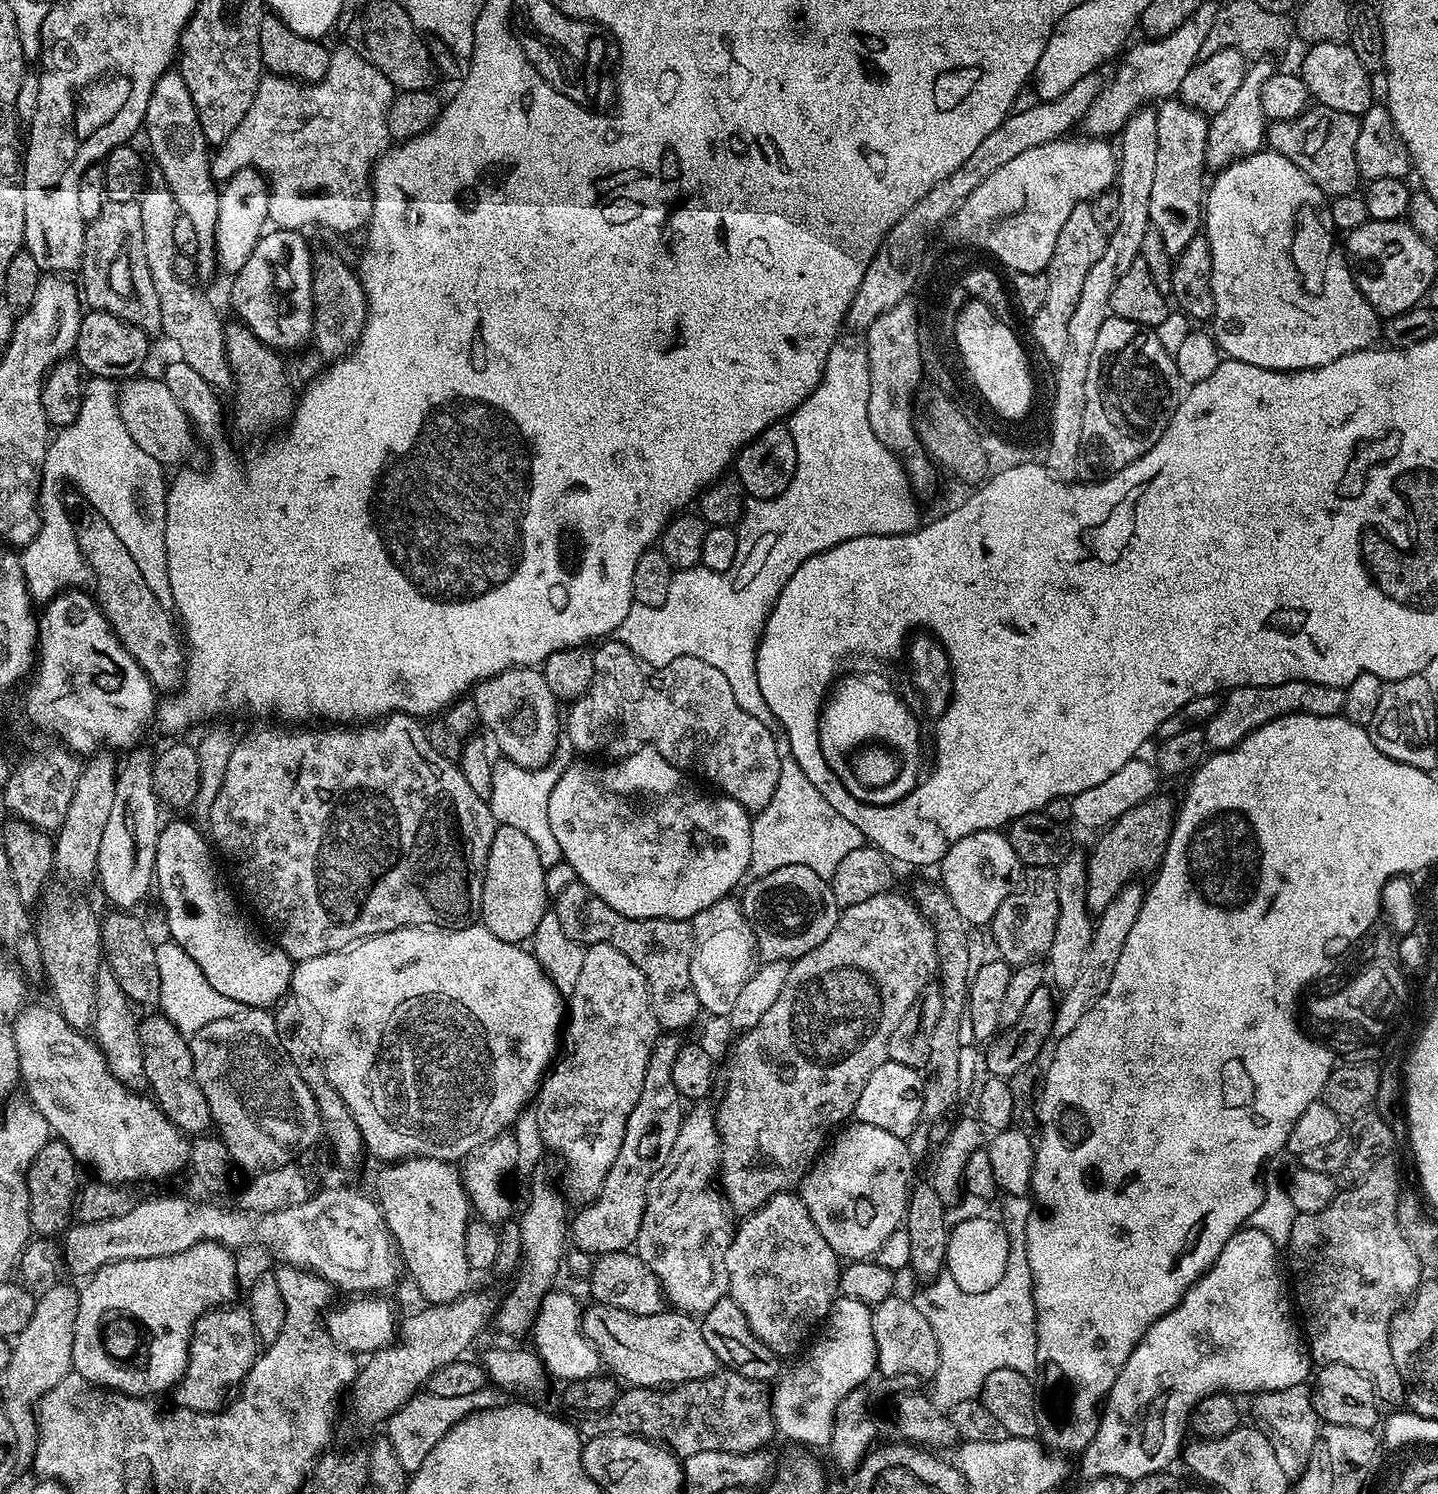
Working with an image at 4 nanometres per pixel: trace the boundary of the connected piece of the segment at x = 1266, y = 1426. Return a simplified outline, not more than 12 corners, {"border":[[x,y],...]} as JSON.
{"border":[[1304,1384],[1261,1392],[1252,1412],[1299,1478],[1322,1423]]}

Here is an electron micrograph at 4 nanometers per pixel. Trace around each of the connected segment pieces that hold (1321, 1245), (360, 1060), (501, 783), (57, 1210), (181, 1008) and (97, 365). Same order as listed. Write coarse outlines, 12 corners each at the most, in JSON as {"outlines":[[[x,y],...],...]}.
{"outlines":[[[1381,1162],[1296,1215],[1286,1260],[1306,1348],[1385,1405],[1388,1328],[1422,1283]],[[483,924],[299,961],[380,1162],[511,1129],[566,1004]],[[561,742],[541,768],[493,763],[490,807],[522,830],[542,866],[561,863],[550,830],[550,790],[573,763]],[[63,1141],[27,1170],[33,1233],[67,1233],[82,1179]],[[157,943],[159,1007],[183,1036],[239,1016],[198,962]],[[114,314],[80,317],[74,353],[89,377],[127,381],[149,333]]]}

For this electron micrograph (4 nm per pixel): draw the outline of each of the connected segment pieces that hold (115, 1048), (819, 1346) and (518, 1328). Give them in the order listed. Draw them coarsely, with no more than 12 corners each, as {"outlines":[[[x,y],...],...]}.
{"outlines":[[[112,969],[96,975],[91,1035],[128,1089],[145,1087],[134,1005]],[[833,1303],[771,1389],[777,1433],[820,1450],[877,1371],[869,1305]],[[532,1175],[520,1216],[520,1269],[496,1309],[508,1336],[529,1331],[553,1291],[570,1212],[561,1185]]]}

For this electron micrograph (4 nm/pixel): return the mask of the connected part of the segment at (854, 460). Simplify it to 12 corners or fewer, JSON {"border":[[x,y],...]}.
{"border":[[841,335],[786,424],[794,478],[749,499],[734,566],[677,571],[620,643],[710,662],[773,723],[756,647],[794,570],[922,523]]}

